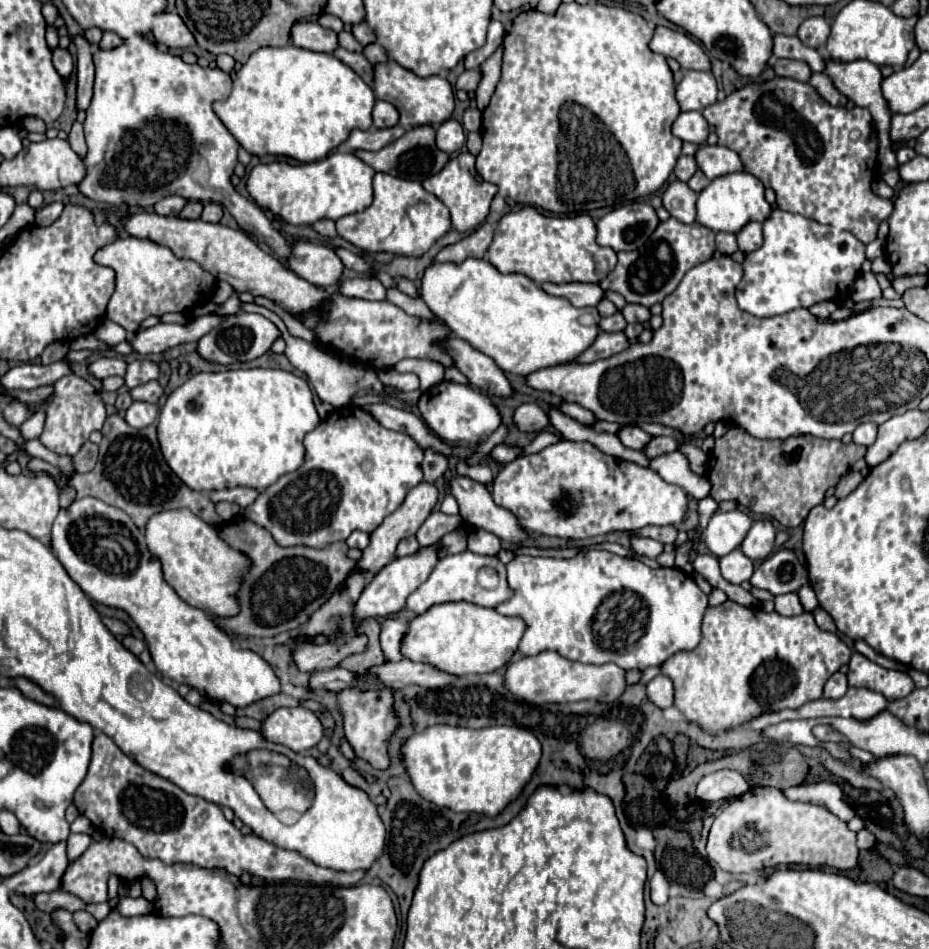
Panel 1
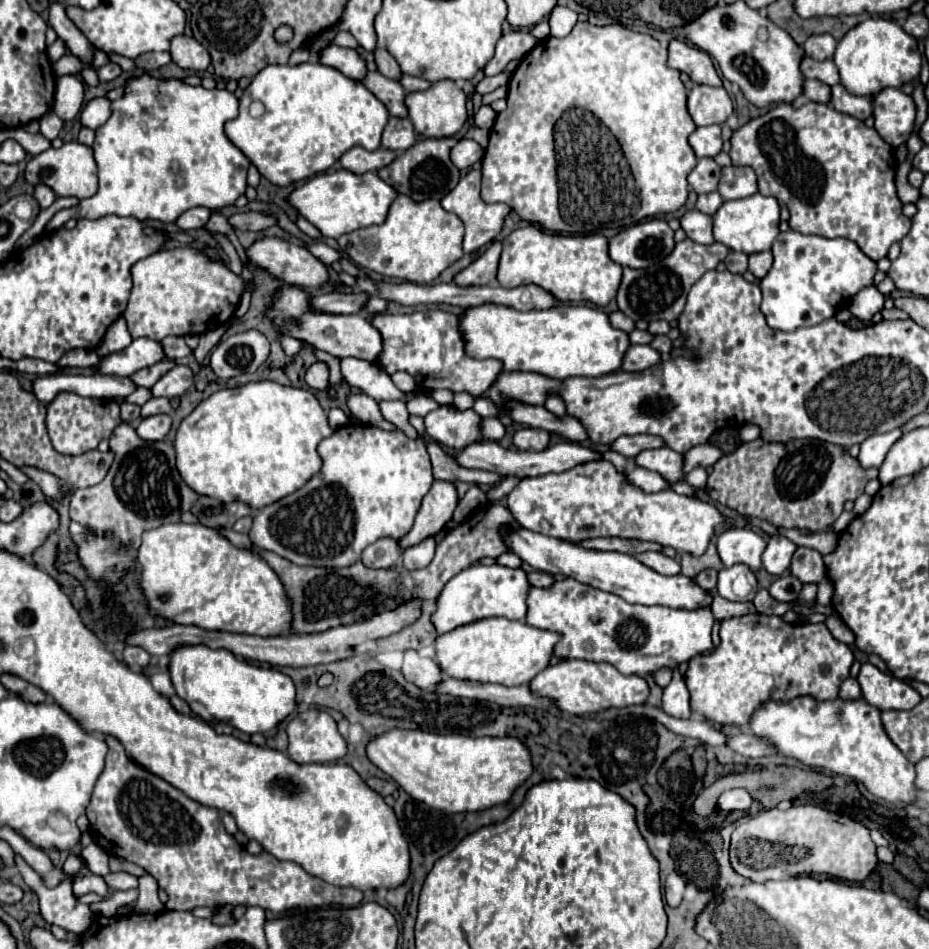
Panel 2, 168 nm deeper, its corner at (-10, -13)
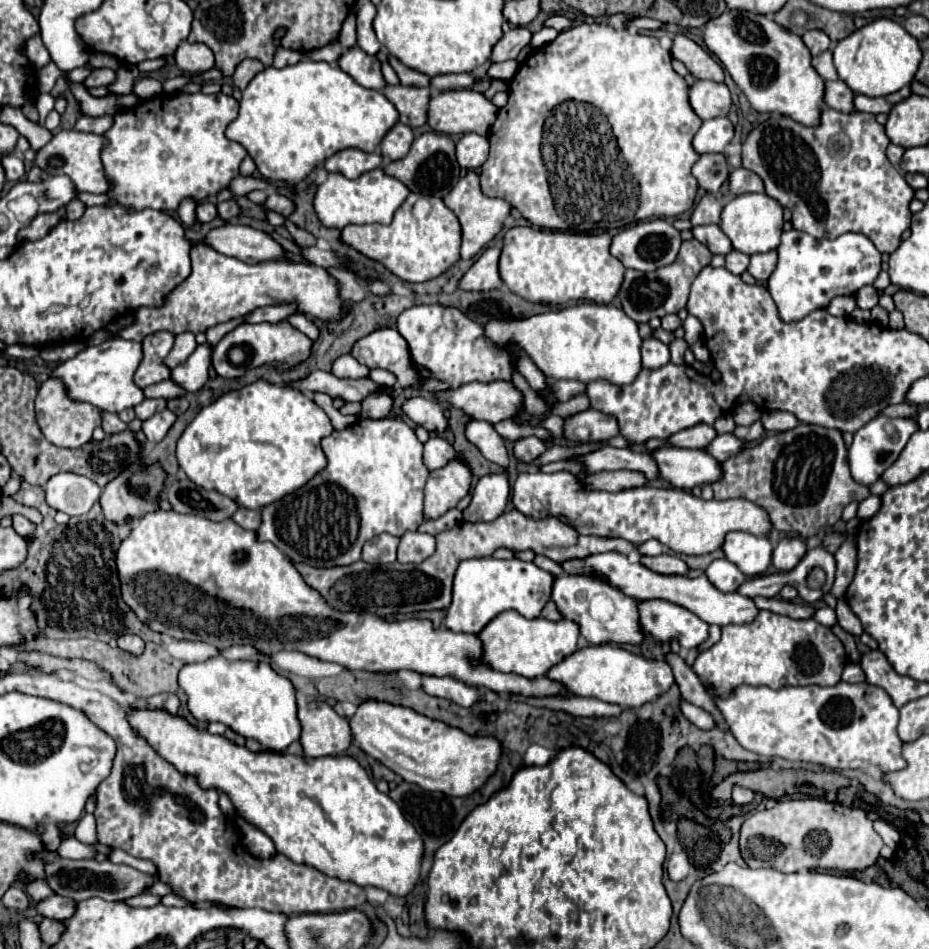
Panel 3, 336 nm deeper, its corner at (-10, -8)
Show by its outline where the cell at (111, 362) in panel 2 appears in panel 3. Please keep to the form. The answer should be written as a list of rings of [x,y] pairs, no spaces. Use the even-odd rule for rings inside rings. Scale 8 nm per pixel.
[[[113,337],[99,345],[83,349],[69,361],[63,361],[51,375],[61,377],[67,383],[71,399],[87,401],[99,407],[101,411],[119,413],[127,407],[139,405],[145,399],[143,391],[133,383],[133,373],[139,367],[139,363],[141,363],[141,343]]]

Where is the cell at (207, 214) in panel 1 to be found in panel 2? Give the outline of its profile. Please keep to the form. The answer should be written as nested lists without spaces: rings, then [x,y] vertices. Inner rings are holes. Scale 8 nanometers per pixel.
[[[241,212],[241,214],[231,216],[229,222],[231,222],[233,228],[259,232],[259,230],[265,230],[269,226],[275,226],[277,218],[271,216],[271,214],[263,214],[263,212]]]

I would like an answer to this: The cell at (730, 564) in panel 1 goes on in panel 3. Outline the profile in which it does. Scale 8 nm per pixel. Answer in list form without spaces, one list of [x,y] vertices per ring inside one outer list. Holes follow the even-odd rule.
[[[717,559],[713,561],[707,569],[705,569],[705,575],[709,577],[709,581],[721,589],[723,593],[733,593],[737,591],[743,583],[745,583],[745,575],[739,571],[737,565],[733,565],[731,561],[727,559]]]

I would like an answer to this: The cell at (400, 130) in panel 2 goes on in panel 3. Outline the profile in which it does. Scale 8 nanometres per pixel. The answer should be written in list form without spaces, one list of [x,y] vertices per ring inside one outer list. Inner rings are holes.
[[[395,123],[381,141],[381,155],[387,161],[401,159],[401,157],[405,157],[405,153],[409,153],[411,143],[413,143],[411,127],[403,125],[403,123]]]

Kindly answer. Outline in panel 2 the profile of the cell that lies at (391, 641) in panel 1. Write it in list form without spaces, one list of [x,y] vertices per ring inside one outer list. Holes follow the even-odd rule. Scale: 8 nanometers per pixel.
[[[415,650],[405,652],[403,662],[403,676],[407,682],[415,684],[421,690],[437,690],[437,686],[443,682],[443,674],[437,662],[419,656]]]

